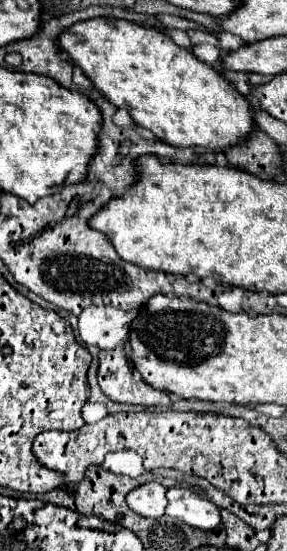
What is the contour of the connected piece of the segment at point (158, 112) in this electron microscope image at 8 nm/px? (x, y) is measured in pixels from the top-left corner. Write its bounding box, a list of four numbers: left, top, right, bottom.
[57,17,255,151]

